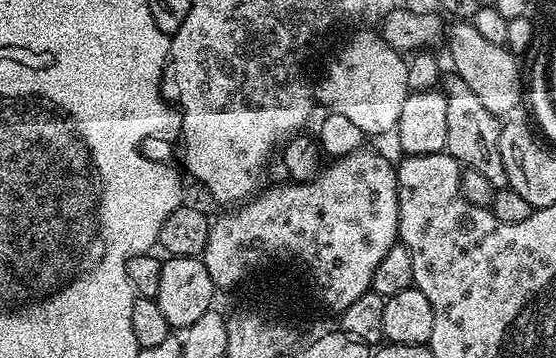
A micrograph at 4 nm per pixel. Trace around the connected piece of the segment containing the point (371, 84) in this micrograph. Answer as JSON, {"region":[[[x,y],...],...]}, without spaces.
{"region":[[[377,32],[358,33],[338,53],[338,58],[330,65],[330,70],[322,77],[322,82],[317,82],[316,97],[327,106],[329,112],[344,115],[364,135],[370,133],[393,134],[398,128],[400,111],[404,107],[404,99],[411,89],[408,87],[408,71],[406,70],[407,58],[399,50],[391,48],[388,42],[383,41]]]}

